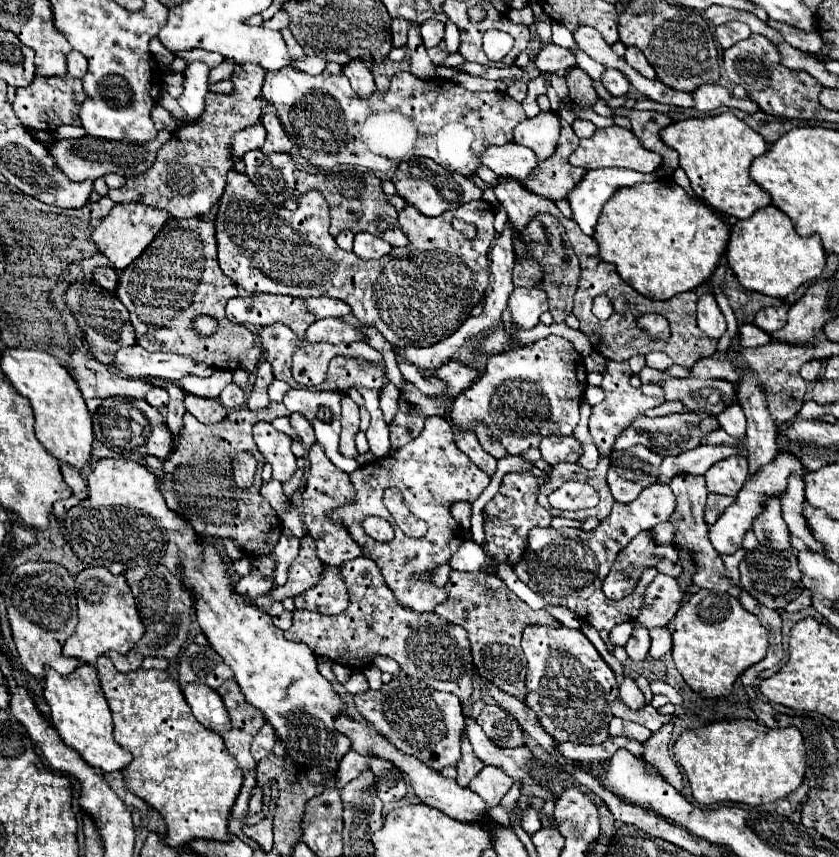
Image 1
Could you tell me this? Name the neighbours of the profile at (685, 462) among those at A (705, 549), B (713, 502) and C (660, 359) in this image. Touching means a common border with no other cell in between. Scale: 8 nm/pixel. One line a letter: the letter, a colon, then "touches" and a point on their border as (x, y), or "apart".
A: touches (685, 474)
B: apart
C: apart

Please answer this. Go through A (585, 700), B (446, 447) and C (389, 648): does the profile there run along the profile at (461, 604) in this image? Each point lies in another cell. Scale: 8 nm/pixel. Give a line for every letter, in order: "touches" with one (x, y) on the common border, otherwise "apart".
A: touches (524, 652)
B: touches (443, 601)
C: touches (465, 632)

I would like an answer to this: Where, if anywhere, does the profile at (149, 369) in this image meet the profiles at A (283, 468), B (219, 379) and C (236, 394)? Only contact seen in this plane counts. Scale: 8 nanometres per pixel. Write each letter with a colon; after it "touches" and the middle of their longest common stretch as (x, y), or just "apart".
A: apart
B: touches (198, 376)
C: apart

